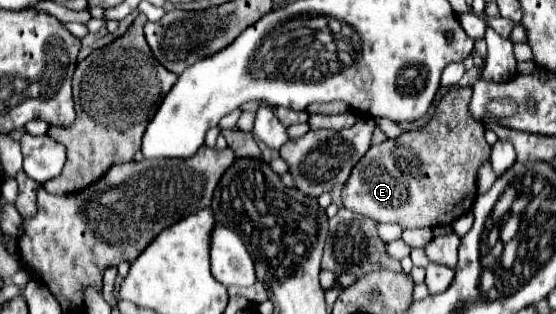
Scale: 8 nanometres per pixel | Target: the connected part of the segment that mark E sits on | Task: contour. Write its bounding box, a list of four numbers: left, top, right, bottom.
[342,87,490,229]

